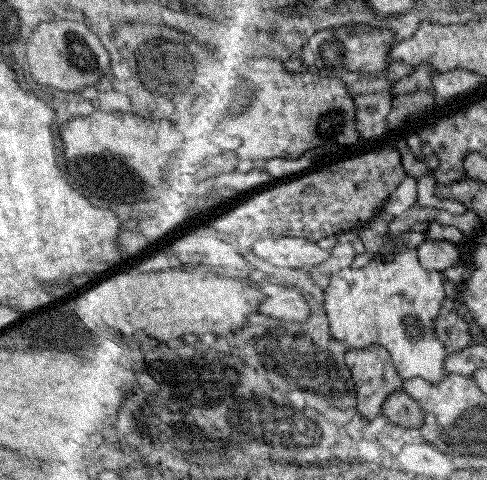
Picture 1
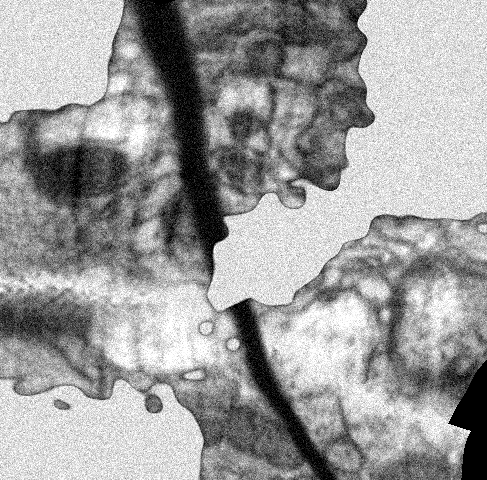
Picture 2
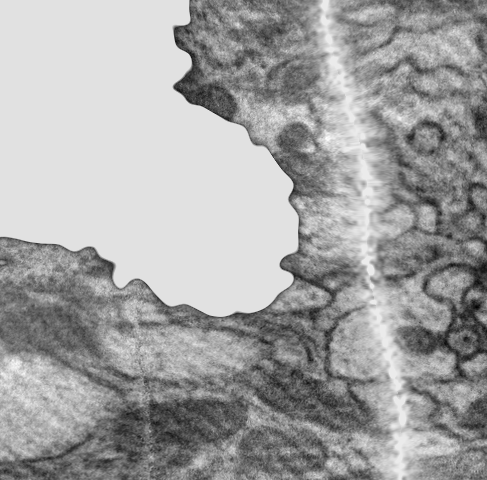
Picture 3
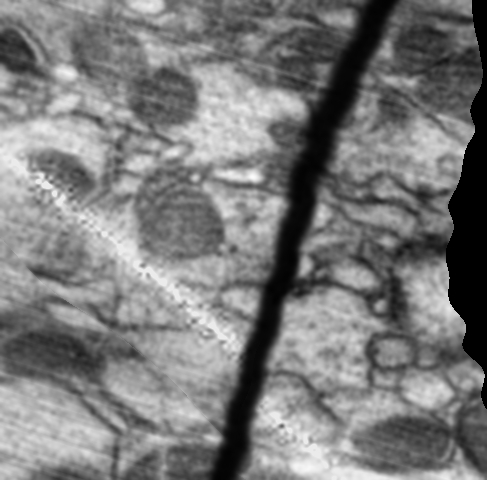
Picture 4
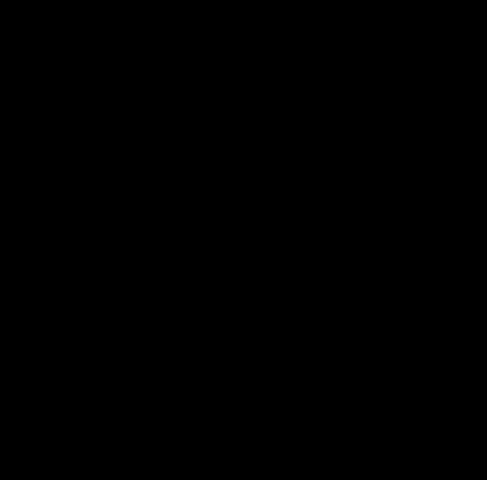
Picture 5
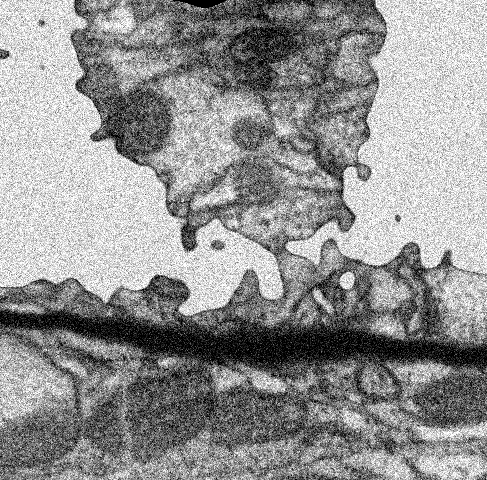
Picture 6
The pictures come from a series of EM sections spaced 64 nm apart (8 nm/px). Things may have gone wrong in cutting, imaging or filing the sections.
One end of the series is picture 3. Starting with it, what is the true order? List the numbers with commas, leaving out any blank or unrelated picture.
3, 1, 2, 4, 6

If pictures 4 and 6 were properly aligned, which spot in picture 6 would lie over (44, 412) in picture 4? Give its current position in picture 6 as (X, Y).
(6, 370)

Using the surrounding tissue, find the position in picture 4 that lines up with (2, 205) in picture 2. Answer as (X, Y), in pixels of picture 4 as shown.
(3, 221)

